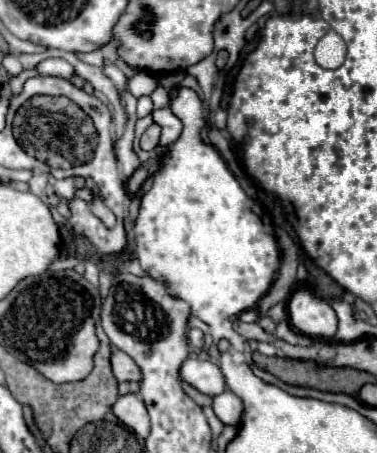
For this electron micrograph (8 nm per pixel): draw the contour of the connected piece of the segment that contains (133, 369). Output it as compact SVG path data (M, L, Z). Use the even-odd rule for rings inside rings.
M113 351L111 367L117 381L141 381L141 369L137 369L137 363L127 353Z

